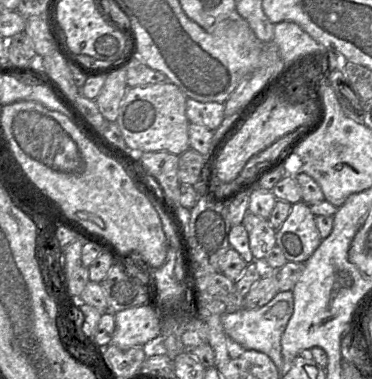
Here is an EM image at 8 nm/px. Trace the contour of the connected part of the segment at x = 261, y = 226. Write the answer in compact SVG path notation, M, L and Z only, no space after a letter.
M249 211L242 222L249 236L249 245L255 261L264 261L276 245L276 230L268 219Z

